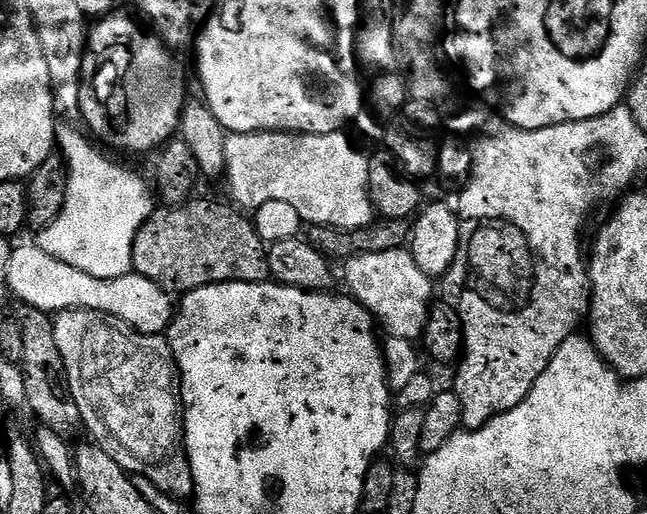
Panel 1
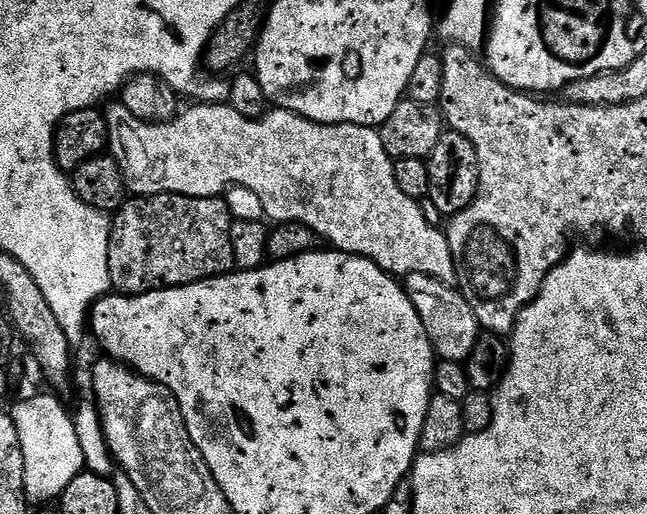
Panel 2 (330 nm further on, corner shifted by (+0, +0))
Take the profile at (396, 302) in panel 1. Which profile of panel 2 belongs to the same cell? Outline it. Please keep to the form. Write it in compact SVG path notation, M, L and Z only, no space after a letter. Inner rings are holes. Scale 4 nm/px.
M410 274L403 277L402 283L410 302L414 302L414 310L418 310L418 318L422 318L422 326L426 326L426 334L437 357L464 364L474 350L476 339L482 335L478 318L474 310L470 310L470 302L466 302L464 295L453 285L430 278L430 274Z

